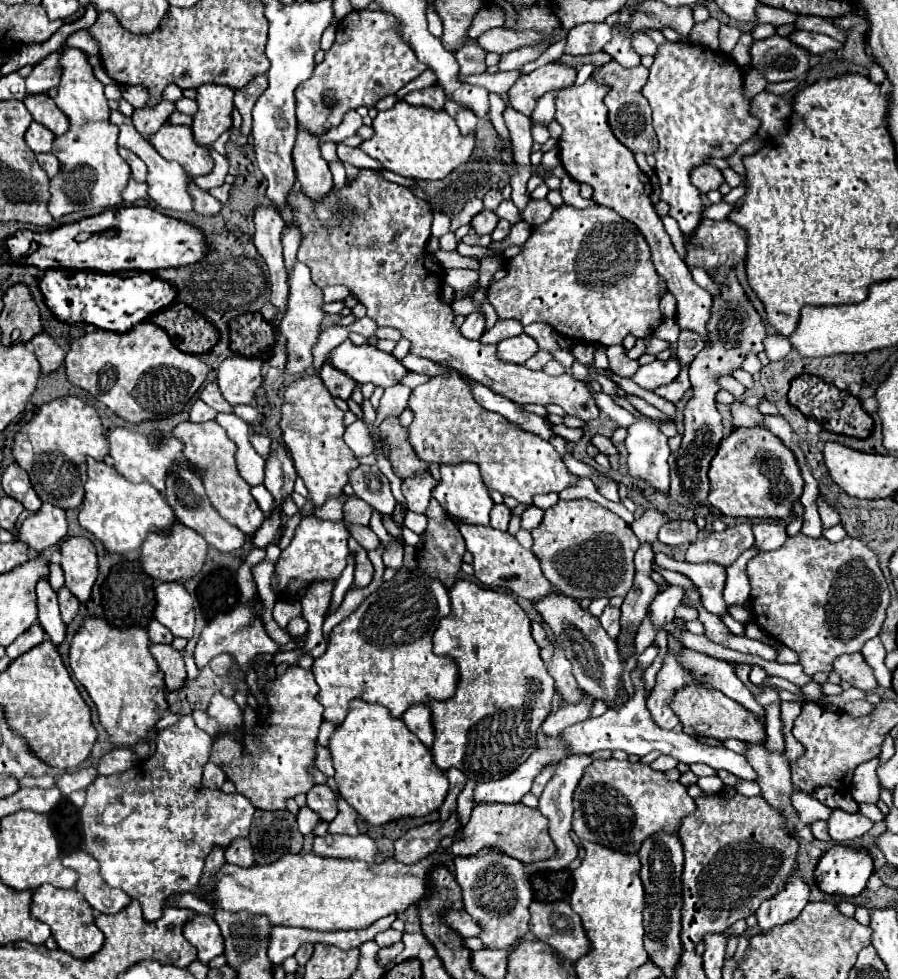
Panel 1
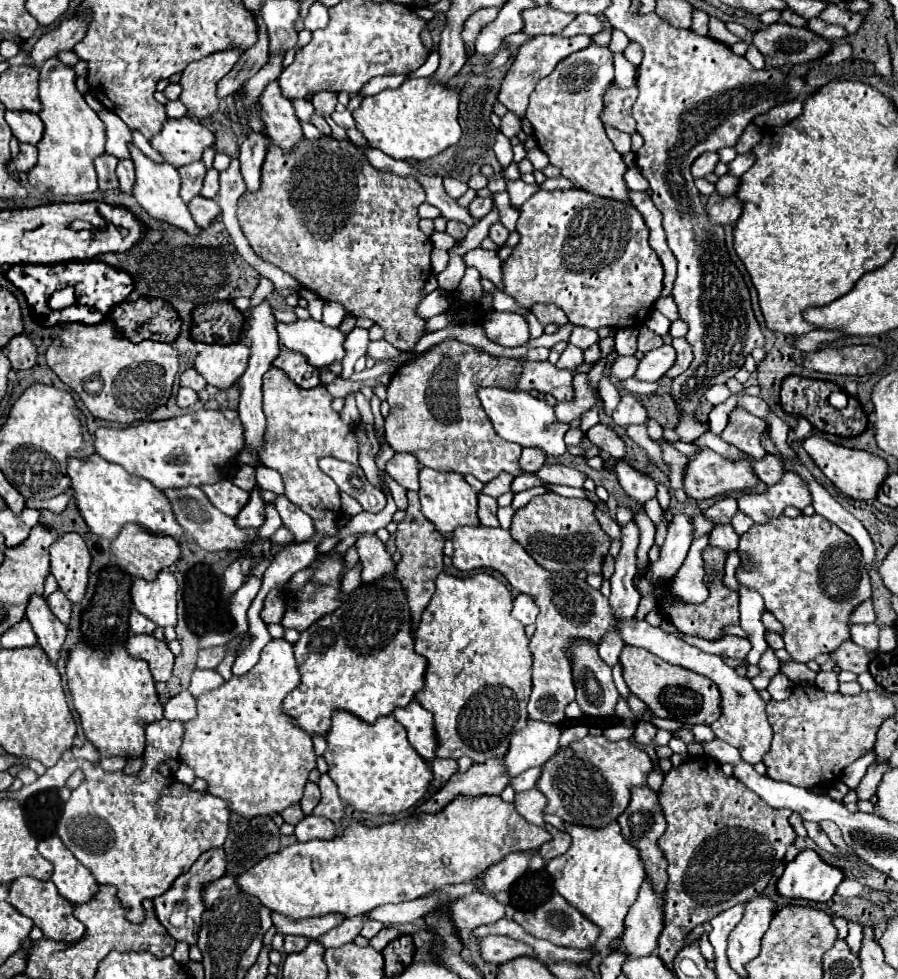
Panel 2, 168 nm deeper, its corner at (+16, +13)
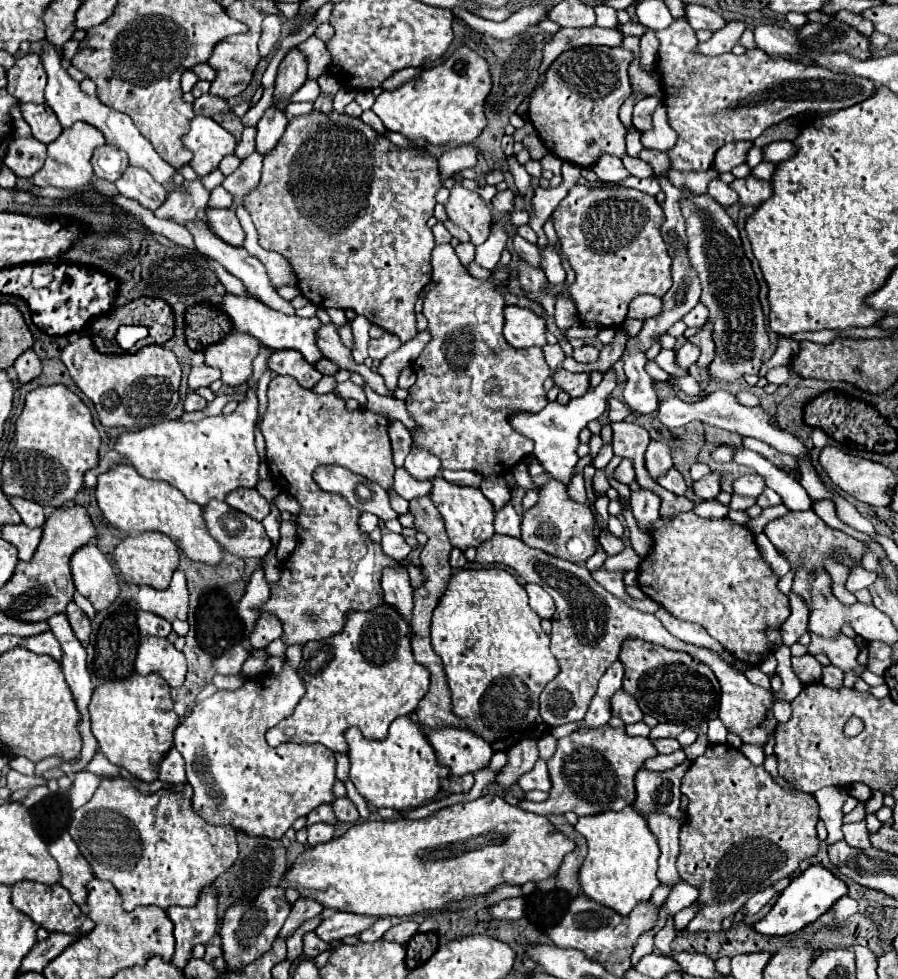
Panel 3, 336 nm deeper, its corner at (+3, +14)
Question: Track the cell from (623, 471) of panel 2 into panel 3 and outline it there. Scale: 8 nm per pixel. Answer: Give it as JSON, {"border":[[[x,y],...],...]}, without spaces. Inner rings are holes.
{"border":[[[651,442],[649,448],[647,448],[647,454],[645,454],[645,468],[649,472],[649,476],[653,480],[665,476],[673,466],[673,460],[671,460],[671,450],[667,444],[663,442]]]}

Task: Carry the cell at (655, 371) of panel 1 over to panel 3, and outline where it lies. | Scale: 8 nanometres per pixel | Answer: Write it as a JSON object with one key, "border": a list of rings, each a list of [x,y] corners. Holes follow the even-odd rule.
{"border":[[[685,342],[685,344],[675,352],[675,360],[677,360],[677,366],[679,366],[681,370],[689,370],[689,366],[697,362],[697,358],[699,358],[699,348],[693,346],[693,344],[689,344],[689,342]]]}

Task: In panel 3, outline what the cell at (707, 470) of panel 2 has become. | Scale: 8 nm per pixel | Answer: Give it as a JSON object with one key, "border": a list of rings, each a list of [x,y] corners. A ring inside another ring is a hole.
{"border":[[[711,472],[693,484],[693,492],[703,500],[715,500],[721,492],[721,480],[723,476],[719,472]]]}

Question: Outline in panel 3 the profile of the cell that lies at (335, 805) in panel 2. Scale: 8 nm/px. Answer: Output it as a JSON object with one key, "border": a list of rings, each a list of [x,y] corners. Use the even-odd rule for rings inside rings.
{"border":[[[347,796],[345,798],[335,798],[333,812],[335,812],[337,820],[341,820],[341,822],[357,822],[359,820],[359,812]]]}

